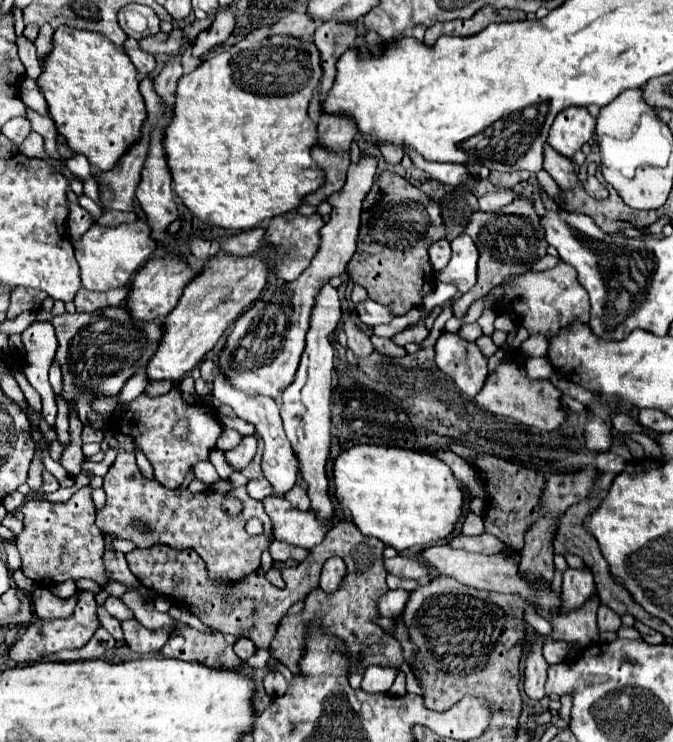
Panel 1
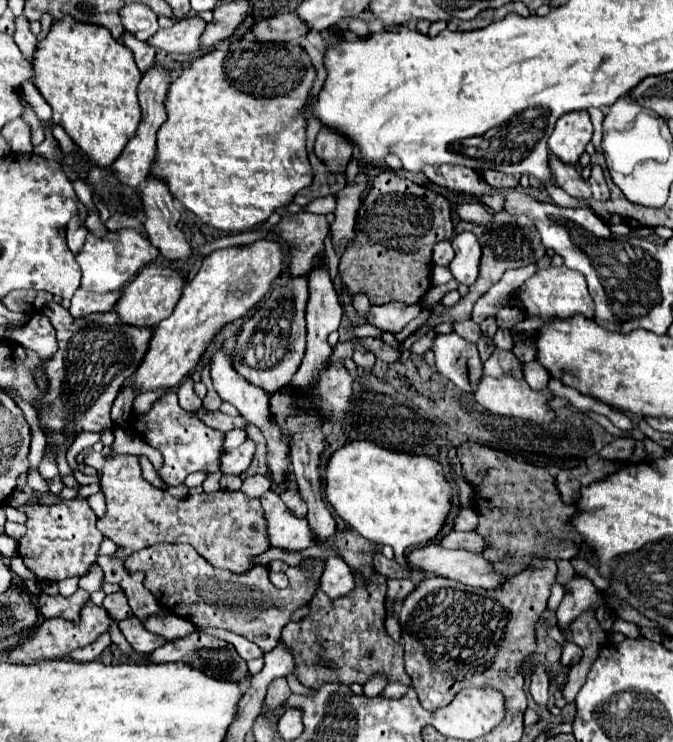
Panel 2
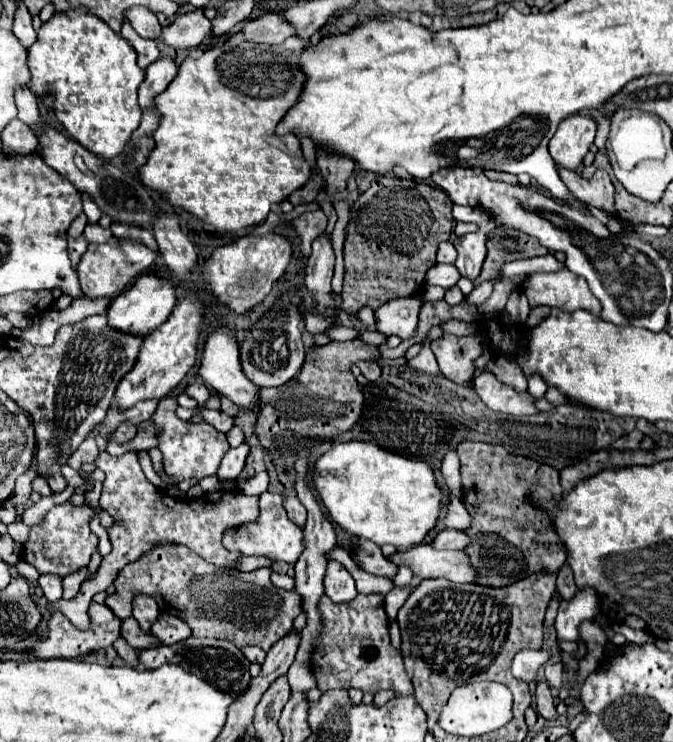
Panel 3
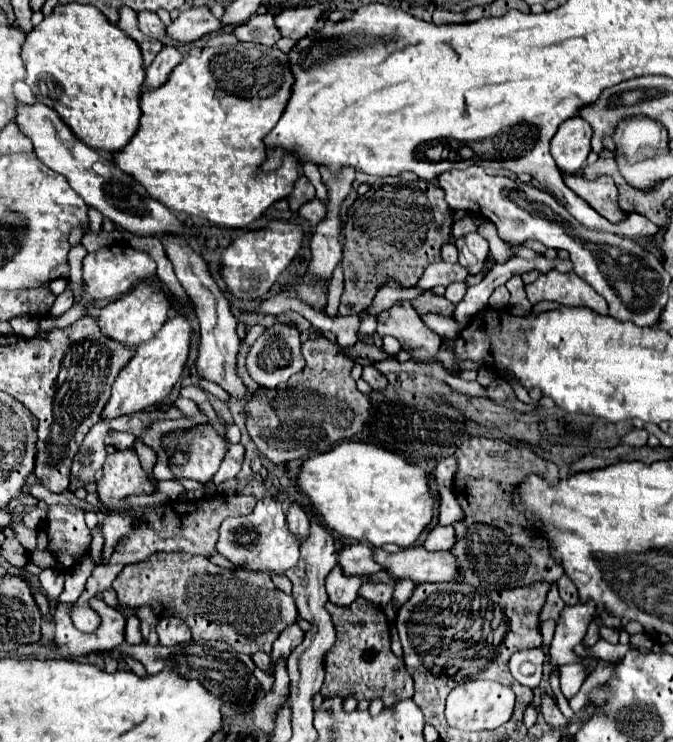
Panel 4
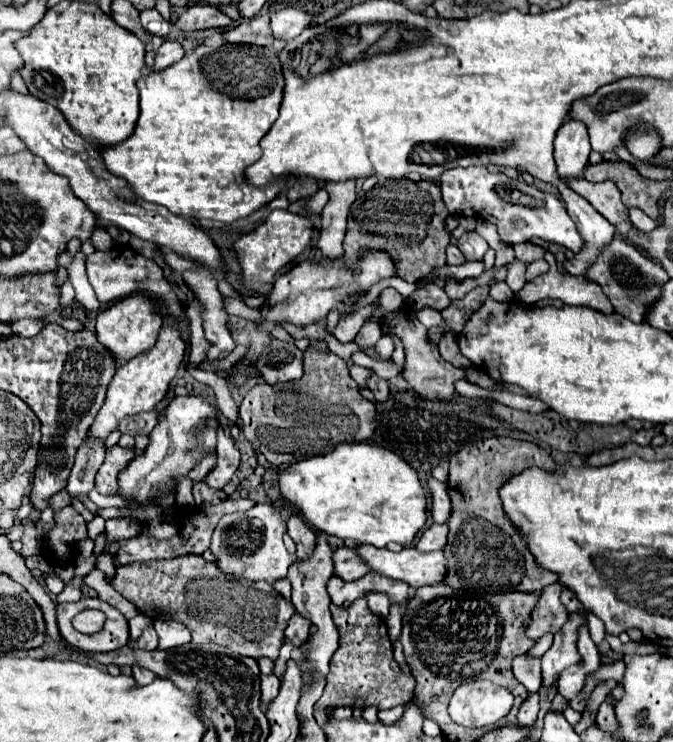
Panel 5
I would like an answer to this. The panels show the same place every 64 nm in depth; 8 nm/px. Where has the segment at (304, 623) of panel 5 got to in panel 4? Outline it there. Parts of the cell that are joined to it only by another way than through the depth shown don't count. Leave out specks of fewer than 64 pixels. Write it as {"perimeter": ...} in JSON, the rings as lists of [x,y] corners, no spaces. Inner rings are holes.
{"perimeter":[[[294,622],[292,626],[288,626],[288,628],[284,628],[284,632],[278,636],[278,640],[276,640],[276,644],[274,644],[274,650],[272,650],[272,666],[274,666],[274,660],[278,658],[278,656],[288,656],[298,644],[302,644],[302,640],[304,640],[304,630],[298,626],[298,622]]]}

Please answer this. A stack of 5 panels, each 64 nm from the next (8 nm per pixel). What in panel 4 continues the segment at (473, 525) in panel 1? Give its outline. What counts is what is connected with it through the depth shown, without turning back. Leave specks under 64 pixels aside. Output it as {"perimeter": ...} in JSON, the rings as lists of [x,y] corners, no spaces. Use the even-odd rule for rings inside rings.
{"perimeter":[[[438,486],[438,496],[440,496],[440,506],[438,506],[438,522],[442,526],[448,526],[456,520],[460,520],[462,512],[460,506],[456,504],[456,496],[452,490],[448,490],[446,486]]]}

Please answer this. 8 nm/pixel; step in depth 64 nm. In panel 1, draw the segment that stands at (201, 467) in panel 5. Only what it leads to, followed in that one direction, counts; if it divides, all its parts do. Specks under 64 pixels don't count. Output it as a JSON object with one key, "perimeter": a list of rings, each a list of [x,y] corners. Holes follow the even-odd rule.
{"perimeter":[[[174,386],[168,394],[158,396],[158,398],[148,398],[146,394],[138,396],[132,400],[124,412],[118,416],[120,430],[124,434],[130,434],[142,448],[142,452],[148,456],[154,468],[156,480],[166,486],[166,488],[178,488],[186,474],[204,460],[210,460],[210,452],[216,448],[216,440],[222,434],[222,426],[218,424],[216,410],[210,408],[204,402],[196,404],[186,404],[180,396],[178,386]],[[178,420],[188,422],[188,436],[186,438],[176,438],[172,434],[172,428]]]}

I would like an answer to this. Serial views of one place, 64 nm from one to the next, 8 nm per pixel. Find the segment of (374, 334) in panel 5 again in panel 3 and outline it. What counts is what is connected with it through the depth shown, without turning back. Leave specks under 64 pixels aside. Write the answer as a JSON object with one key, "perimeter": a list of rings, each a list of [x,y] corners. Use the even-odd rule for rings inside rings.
{"perimeter":[[[368,306],[360,308],[358,320],[360,320],[360,324],[362,324],[366,330],[374,330],[374,310],[372,310],[372,308],[368,308]]]}

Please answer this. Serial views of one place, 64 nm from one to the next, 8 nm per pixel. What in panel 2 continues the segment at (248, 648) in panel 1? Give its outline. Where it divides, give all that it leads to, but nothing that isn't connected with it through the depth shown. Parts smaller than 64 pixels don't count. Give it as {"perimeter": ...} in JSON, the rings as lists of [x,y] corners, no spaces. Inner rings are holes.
{"perimeter":[[[216,630],[214,636],[218,636],[218,638],[230,642],[230,644],[236,648],[236,652],[238,652],[244,660],[254,660],[254,658],[262,658],[262,656],[264,656],[264,652],[262,652],[254,642],[250,642],[250,640],[242,638],[242,636],[236,636],[236,634],[226,632],[226,630]]]}

